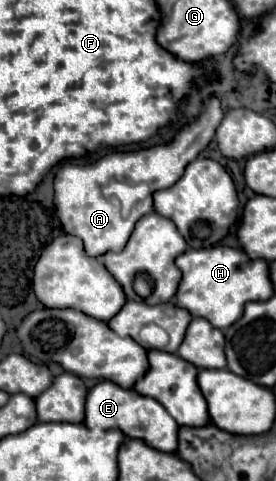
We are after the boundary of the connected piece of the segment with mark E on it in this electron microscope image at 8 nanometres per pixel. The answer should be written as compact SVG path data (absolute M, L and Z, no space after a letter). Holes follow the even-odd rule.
M100 381L88 391L84 425L88 429L120 429L126 437L140 439L146 445L164 453L174 453L178 447L178 423L174 429L174 417L156 399L138 395L134 389L122 389L110 381ZM174 433L176 433L176 445L174 445Z

